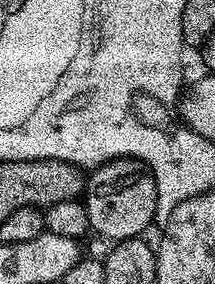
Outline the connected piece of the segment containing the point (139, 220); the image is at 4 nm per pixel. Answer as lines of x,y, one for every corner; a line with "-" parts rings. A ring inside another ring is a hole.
109,159
102,167
92,168
91,174
86,178
83,192
83,202
87,209
90,228
98,231
108,241
123,239
136,239
144,236
145,230
157,219
157,186
153,172
145,163
137,159

